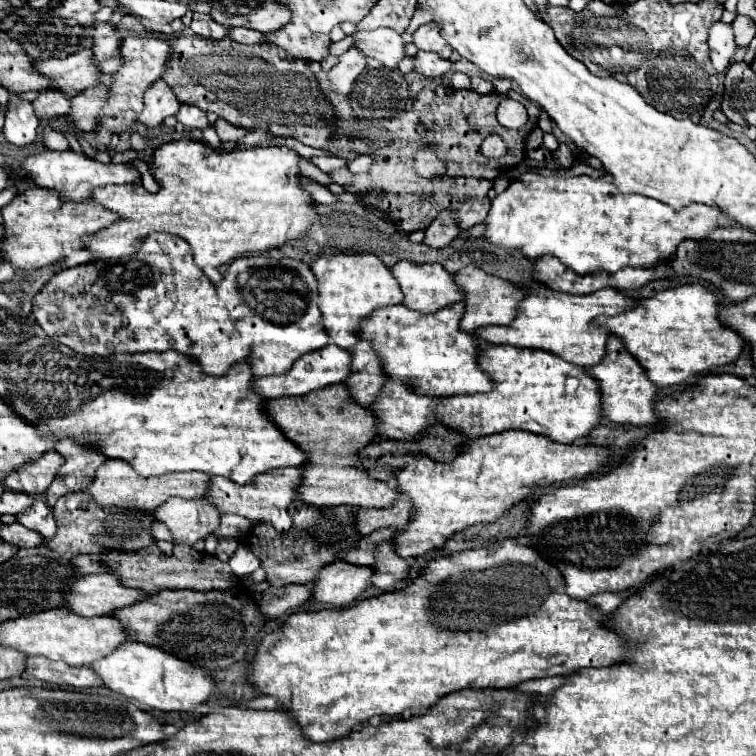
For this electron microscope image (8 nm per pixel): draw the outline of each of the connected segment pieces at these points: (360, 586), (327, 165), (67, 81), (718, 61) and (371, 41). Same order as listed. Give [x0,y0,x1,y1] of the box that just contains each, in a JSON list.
[[312,560,372,608],[312,156,348,172],[34,50,98,96],[708,22,736,74],[352,28,404,68]]

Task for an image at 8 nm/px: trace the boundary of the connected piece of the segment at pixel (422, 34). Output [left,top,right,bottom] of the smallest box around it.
[412,24,452,60]

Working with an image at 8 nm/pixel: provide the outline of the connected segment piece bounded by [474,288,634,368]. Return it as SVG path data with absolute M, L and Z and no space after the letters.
M602 288L586 296L564 294L556 290L530 292L518 304L516 318L508 326L482 326L474 334L488 344L510 344L516 348L534 348L560 356L566 362L590 368L606 356L608 332L594 328L594 318L599 315L614 316L624 312L634 304L632 298L622 296L614 288Z

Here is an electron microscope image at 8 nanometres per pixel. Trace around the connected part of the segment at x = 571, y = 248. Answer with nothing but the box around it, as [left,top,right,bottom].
[484,172,720,274]

